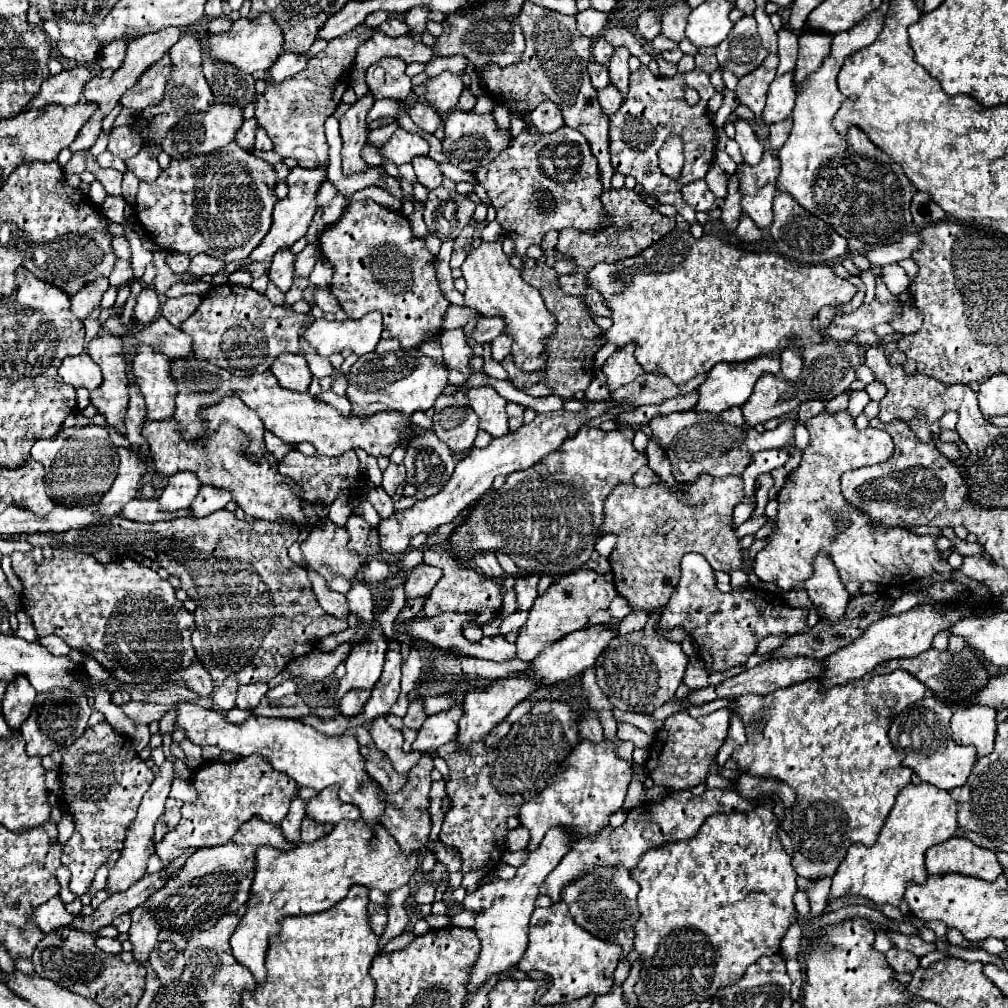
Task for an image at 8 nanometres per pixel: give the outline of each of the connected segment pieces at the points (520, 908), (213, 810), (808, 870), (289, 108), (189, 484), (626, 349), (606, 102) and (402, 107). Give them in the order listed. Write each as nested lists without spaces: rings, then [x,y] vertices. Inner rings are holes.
[[[550,829],[546,837],[542,839],[540,847],[530,853],[530,857],[524,861],[522,867],[518,867],[516,875],[508,881],[494,881],[488,883],[474,893],[470,893],[464,899],[464,907],[470,911],[476,911],[476,933],[480,937],[480,957],[472,969],[472,977],[468,983],[468,995],[474,995],[474,991],[486,983],[492,975],[502,975],[512,965],[516,965],[526,951],[528,945],[528,921],[534,911],[534,901],[538,897],[538,887],[546,879],[546,875],[556,869],[556,865],[562,861],[562,857],[570,851],[570,837],[562,833],[562,829]],[[504,921],[504,927],[502,927]]]
[[[258,755],[242,757],[232,763],[206,763],[194,771],[192,781],[198,791],[198,801],[182,807],[178,827],[156,845],[156,855],[162,861],[180,857],[188,847],[222,845],[250,817],[260,817],[266,823],[280,823],[288,813],[292,795],[298,791],[296,783],[286,777],[286,773],[272,769],[272,765]]]
[[[892,671],[888,675],[878,675],[878,673],[868,673],[866,677],[858,679],[858,681],[850,681],[850,685],[836,685],[834,689],[828,689],[826,693],[818,693],[818,685],[814,685],[814,681],[804,681],[804,683],[796,683],[790,685],[786,689],[776,689],[774,693],[766,693],[766,695],[742,695],[736,699],[736,709],[734,713],[738,713],[738,717],[742,719],[744,727],[746,727],[746,737],[748,743],[738,747],[732,753],[732,759],[746,769],[746,773],[750,775],[758,775],[758,777],[776,777],[784,783],[788,783],[794,791],[796,791],[796,805],[794,805],[794,821],[792,821],[792,843],[794,843],[794,855],[792,855],[792,867],[800,877],[806,879],[822,879],[822,877],[832,877],[838,869],[838,865],[842,863],[846,851],[850,845],[854,843],[862,843],[862,845],[874,845],[878,839],[878,833],[886,821],[886,817],[890,815],[890,809],[894,807],[896,795],[902,787],[906,787],[910,783],[910,775],[912,769],[902,767],[902,753],[898,753],[892,745],[890,745],[890,737],[888,737],[888,729],[890,729],[890,721],[896,713],[900,713],[900,705],[902,709],[914,705],[916,701],[924,699],[926,695],[926,687],[912,677],[906,671]]]
[[[358,25],[358,29],[332,39],[324,51],[310,59],[308,67],[302,73],[296,73],[294,77],[288,77],[280,83],[274,83],[270,79],[270,71],[266,71],[266,91],[262,95],[256,95],[254,105],[256,121],[262,129],[266,129],[276,153],[296,159],[298,165],[306,169],[326,165],[328,143],[324,135],[324,121],[336,111],[346,87],[350,85],[350,69],[354,65],[358,45],[366,43],[370,37],[372,27]]]
[[[176,473],[174,477],[168,477],[168,485],[164,489],[164,493],[160,495],[158,503],[162,509],[174,511],[180,507],[190,507],[198,489],[200,489],[200,481],[198,477],[194,477],[194,473]]]
[[[628,343],[622,349],[618,349],[612,357],[606,359],[602,371],[608,377],[610,391],[632,383],[638,375],[644,373],[644,369],[638,365],[638,361],[634,357],[634,349],[636,349],[636,345]]]
[[[606,85],[604,89],[600,89],[600,91],[598,91],[598,101],[600,101],[600,105],[602,105],[604,113],[606,113],[606,115],[612,115],[612,113],[616,113],[616,111],[620,109],[622,95],[620,95],[620,93],[616,93],[614,85]]]
[[[380,99],[372,105],[370,113],[368,113],[368,121],[374,121],[374,119],[382,119],[382,117],[398,117],[400,111],[410,111],[410,105],[408,103],[398,103],[394,99]]]

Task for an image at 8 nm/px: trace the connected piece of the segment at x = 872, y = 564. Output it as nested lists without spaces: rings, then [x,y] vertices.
[[[822,411],[806,423],[810,443],[804,449],[802,463],[794,469],[778,493],[776,531],[768,537],[770,543],[754,559],[754,575],[762,581],[776,583],[784,591],[802,589],[800,585],[812,575],[814,555],[826,551],[846,581],[874,581],[880,585],[906,587],[916,579],[938,572],[943,578],[951,577],[954,569],[940,559],[937,538],[914,535],[908,529],[874,529],[870,517],[854,509],[840,491],[840,475],[848,469],[884,463],[892,451],[892,437],[880,429],[856,429],[848,411]]]

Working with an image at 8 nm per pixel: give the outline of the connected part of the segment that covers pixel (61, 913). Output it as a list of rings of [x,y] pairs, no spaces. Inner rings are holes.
[[[52,897],[46,905],[38,907],[36,913],[34,913],[34,919],[38,923],[38,927],[44,931],[44,933],[50,933],[54,929],[60,929],[60,927],[70,927],[72,921],[76,919],[76,915],[68,913],[62,899],[60,897]]]

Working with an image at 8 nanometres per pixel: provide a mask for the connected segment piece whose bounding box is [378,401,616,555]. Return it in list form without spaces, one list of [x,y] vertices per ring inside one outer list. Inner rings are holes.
[[[608,401],[608,403],[584,403],[584,411],[572,413],[572,411],[550,411],[550,413],[542,413],[536,415],[536,419],[532,423],[522,425],[518,431],[506,433],[500,439],[492,439],[488,447],[484,449],[472,449],[472,453],[468,457],[464,457],[462,461],[456,463],[456,471],[452,475],[452,479],[446,483],[446,487],[436,493],[434,497],[416,501],[412,507],[396,511],[392,517],[382,519],[380,521],[380,549],[384,553],[406,553],[410,549],[410,539],[418,533],[430,533],[434,529],[438,529],[444,523],[450,523],[464,507],[472,505],[480,495],[484,495],[494,477],[498,475],[510,475],[514,471],[522,471],[528,469],[536,463],[540,463],[548,453],[556,451],[566,439],[574,437],[578,433],[578,429],[582,425],[586,425],[590,419],[596,419],[600,415],[604,415],[606,411],[614,409],[616,403]]]

